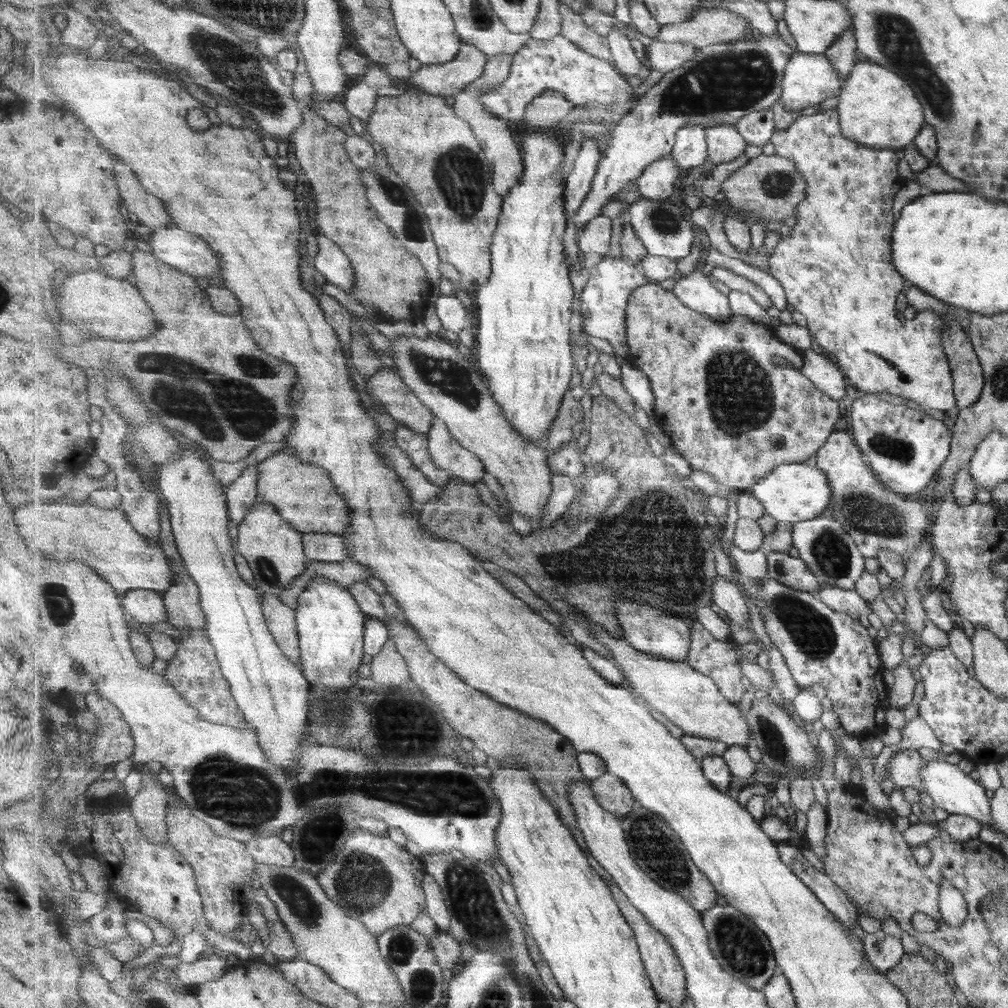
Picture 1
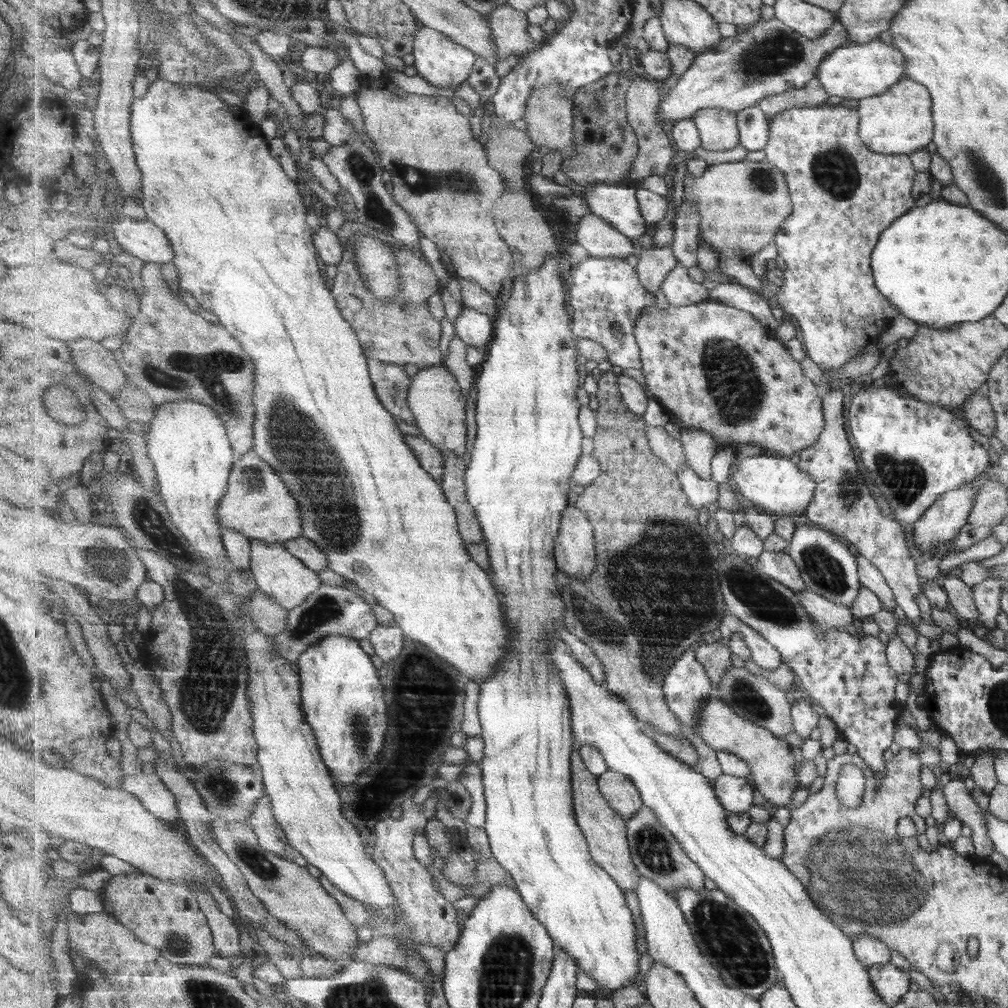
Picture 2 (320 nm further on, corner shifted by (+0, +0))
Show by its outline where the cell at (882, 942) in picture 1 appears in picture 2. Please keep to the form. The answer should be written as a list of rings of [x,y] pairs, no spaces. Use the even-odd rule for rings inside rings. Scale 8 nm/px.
[[[889,962],[868,967],[868,975],[875,991],[887,1006],[893,1006],[905,994],[909,985],[908,973],[897,969]]]

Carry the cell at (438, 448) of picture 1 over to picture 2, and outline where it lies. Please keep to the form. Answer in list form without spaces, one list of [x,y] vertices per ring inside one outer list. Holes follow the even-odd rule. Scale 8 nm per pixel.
[[[445,363],[420,369],[413,376],[408,390],[408,403],[415,415],[420,434],[433,446],[455,451],[459,456],[467,452],[467,440],[469,440],[465,400],[466,396],[457,377]]]

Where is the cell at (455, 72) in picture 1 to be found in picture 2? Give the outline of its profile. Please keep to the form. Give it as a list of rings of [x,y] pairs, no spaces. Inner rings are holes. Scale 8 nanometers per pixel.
[[[508,2],[492,10],[487,18],[497,48],[496,62],[511,54],[524,55],[539,47],[528,35],[527,13],[516,11]]]

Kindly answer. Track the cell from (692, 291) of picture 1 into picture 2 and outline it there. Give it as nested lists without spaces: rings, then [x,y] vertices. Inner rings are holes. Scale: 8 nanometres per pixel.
[[[681,263],[665,278],[662,291],[668,303],[675,307],[690,306],[709,301],[711,291],[703,284],[695,282],[688,273],[688,268]]]

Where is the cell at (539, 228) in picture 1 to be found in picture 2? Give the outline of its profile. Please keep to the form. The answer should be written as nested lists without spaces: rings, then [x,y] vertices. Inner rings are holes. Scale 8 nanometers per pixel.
[[[556,254],[552,256],[541,268],[530,268],[525,274],[522,274],[515,280],[513,297],[505,301],[503,307],[499,307],[499,317],[495,321],[494,338],[486,349],[487,357],[485,362],[480,366],[476,379],[476,436],[473,450],[470,454],[470,462],[465,475],[465,482],[468,489],[469,502],[476,509],[476,515],[480,520],[481,528],[484,529],[486,544],[492,566],[491,579],[496,585],[496,591],[499,592],[500,600],[504,603],[504,613],[508,619],[508,627],[512,628],[513,644],[509,650],[509,658],[501,668],[489,678],[480,684],[480,698],[478,710],[480,722],[482,724],[482,737],[484,740],[485,750],[484,759],[482,760],[481,774],[483,776],[483,786],[485,786],[485,796],[487,803],[486,825],[484,829],[490,838],[492,853],[495,858],[506,868],[507,872],[514,878],[514,886],[522,894],[523,900],[533,911],[533,916],[537,918],[545,927],[549,929],[549,934],[553,940],[559,943],[567,954],[570,954],[581,970],[587,976],[593,978],[600,988],[609,988],[609,990],[619,990],[620,988],[631,987],[631,982],[639,976],[639,957],[637,950],[637,929],[635,928],[635,917],[632,910],[627,906],[625,890],[617,884],[617,881],[604,869],[597,864],[590,848],[588,840],[582,831],[582,828],[576,819],[576,805],[574,804],[574,791],[572,786],[572,754],[574,743],[577,743],[573,732],[572,709],[569,706],[568,692],[561,684],[561,678],[555,670],[549,654],[549,642],[547,639],[551,634],[557,633],[558,626],[566,623],[566,604],[560,593],[560,585],[555,578],[558,564],[555,556],[555,543],[557,535],[561,530],[562,518],[565,509],[569,505],[569,492],[571,492],[571,481],[573,473],[576,471],[577,463],[583,454],[583,436],[581,426],[579,426],[579,410],[581,404],[577,400],[577,390],[582,386],[579,382],[579,368],[577,368],[577,341],[575,332],[571,330],[571,316],[565,308],[567,304],[567,284],[564,279],[565,272],[559,268],[559,259]]]

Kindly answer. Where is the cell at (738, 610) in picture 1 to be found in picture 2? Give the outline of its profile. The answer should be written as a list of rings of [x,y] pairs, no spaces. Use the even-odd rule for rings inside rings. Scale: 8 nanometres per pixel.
[[[741,621],[738,629],[752,652],[752,660],[765,671],[776,670],[783,664],[782,656],[777,648],[770,644],[759,632]]]

